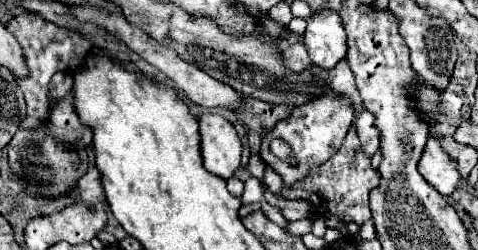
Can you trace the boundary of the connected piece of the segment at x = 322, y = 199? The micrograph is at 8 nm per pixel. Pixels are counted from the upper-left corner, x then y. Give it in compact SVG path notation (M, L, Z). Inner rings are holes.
M351 127L343 145L335 155L331 155L323 165L309 169L307 177L295 185L285 185L283 179L269 167L265 165L265 177L263 183L267 185L269 191L283 195L285 199L305 199L313 205L313 213L317 215L333 215L341 219L343 223L357 223L363 225L365 221L371 219L371 209L369 209L369 193L379 185L379 171L371 167L371 159L363 153L359 145L359 137L355 129Z

